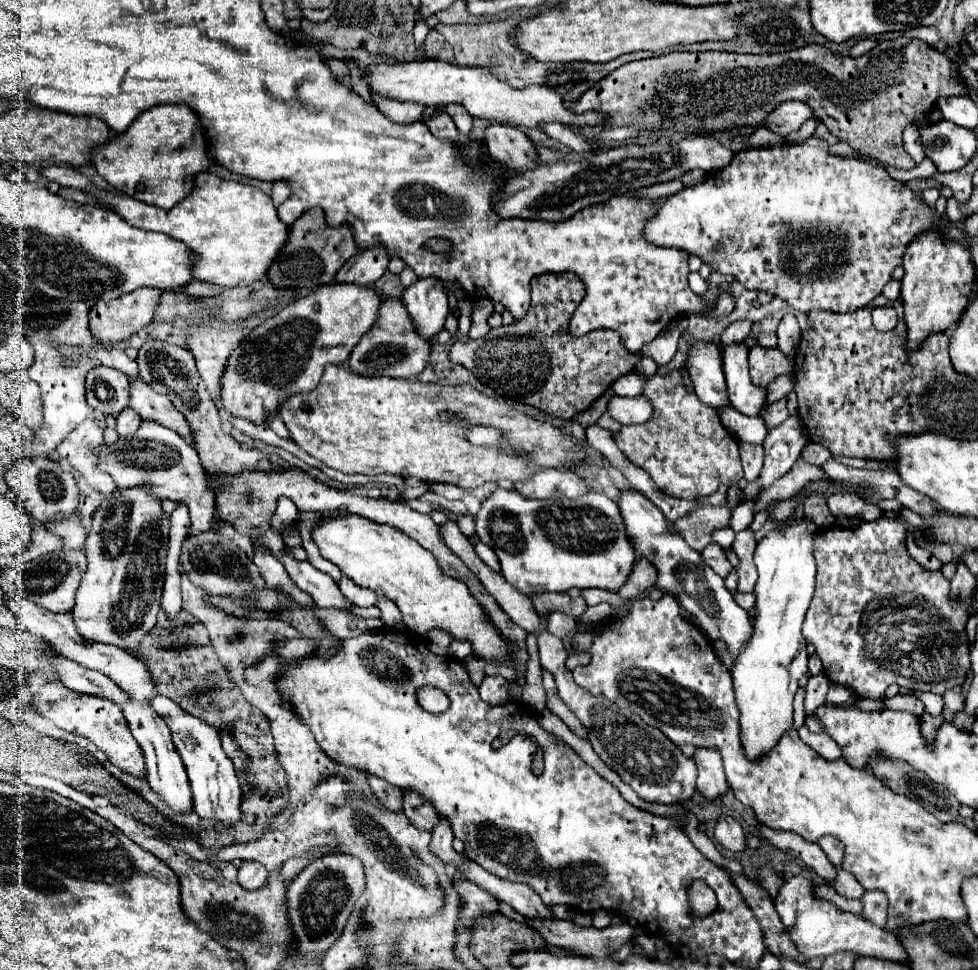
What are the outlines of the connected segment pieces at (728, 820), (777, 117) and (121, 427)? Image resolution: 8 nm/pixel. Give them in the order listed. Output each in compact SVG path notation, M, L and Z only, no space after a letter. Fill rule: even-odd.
M724 816L724 820L720 818L716 822L716 842L732 852L740 852L746 848L746 840L744 840L744 832L738 820L734 820L732 816Z
M784 102L766 118L766 126L780 136L788 136L790 132L796 132L810 118L814 118L814 112L808 104Z
M126 408L126 410L122 410L122 412L116 416L116 422L118 422L118 426L116 426L118 434L120 434L120 436L130 436L130 434L136 432L136 428L138 428L140 422L142 422L142 418L140 418L132 408Z

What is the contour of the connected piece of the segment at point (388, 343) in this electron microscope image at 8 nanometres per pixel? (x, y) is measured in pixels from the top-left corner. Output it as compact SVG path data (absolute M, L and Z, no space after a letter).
M390 298L382 302L376 326L372 326L372 330L368 330L352 350L348 366L362 376L388 376L388 378L414 380L428 364L430 352L432 344L418 334L402 300Z

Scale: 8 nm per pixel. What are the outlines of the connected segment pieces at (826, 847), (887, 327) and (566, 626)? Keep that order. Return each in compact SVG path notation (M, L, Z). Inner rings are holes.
M824 836L824 838L818 840L818 844L824 850L824 854L828 856L828 860L834 866L840 866L840 862L842 862L842 846L840 846L840 842L836 838L832 838L832 836Z
M877 307L873 310L873 324L877 330L888 332L895 328L898 316L893 307Z
M553 612L548 621L547 630L563 639L570 631L576 628L576 621L562 612Z

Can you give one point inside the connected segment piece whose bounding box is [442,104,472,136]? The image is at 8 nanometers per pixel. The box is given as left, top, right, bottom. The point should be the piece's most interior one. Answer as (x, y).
(462, 119)

